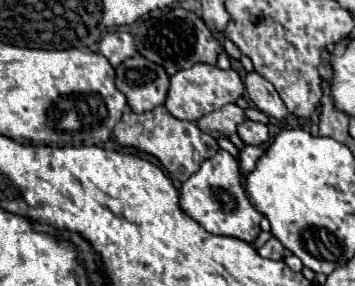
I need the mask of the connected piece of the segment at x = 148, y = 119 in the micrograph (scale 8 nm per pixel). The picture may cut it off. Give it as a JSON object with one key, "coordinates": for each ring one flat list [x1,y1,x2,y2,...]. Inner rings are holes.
{"coordinates":[[163,105,141,115,133,111,125,111,121,121,113,129,113,139,121,147,133,147,157,157,161,165,179,181,187,181,193,173,197,173,201,161,213,157,219,151,217,141,211,135,197,129,197,123,175,119]]}

